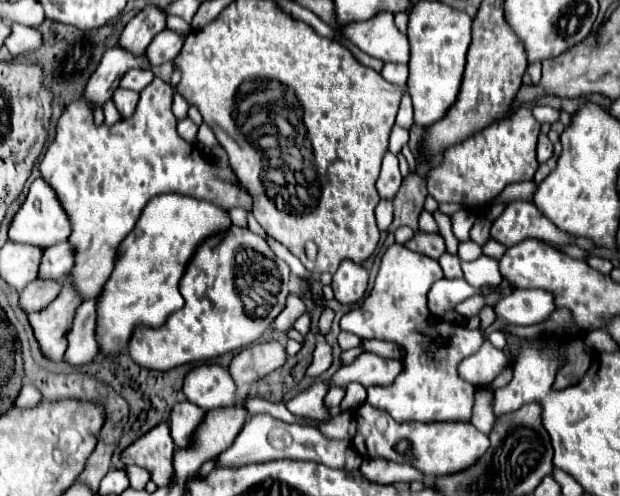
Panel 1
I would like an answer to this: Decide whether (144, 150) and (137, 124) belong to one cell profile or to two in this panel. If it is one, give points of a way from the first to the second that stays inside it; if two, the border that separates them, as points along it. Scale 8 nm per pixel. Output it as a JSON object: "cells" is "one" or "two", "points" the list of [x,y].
{"cells":"one","points":[[139,136]]}

